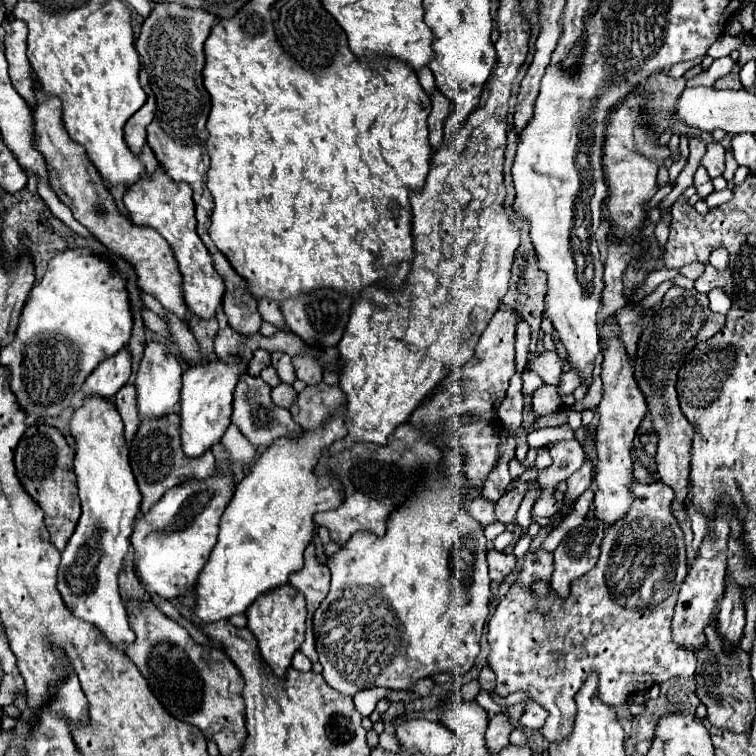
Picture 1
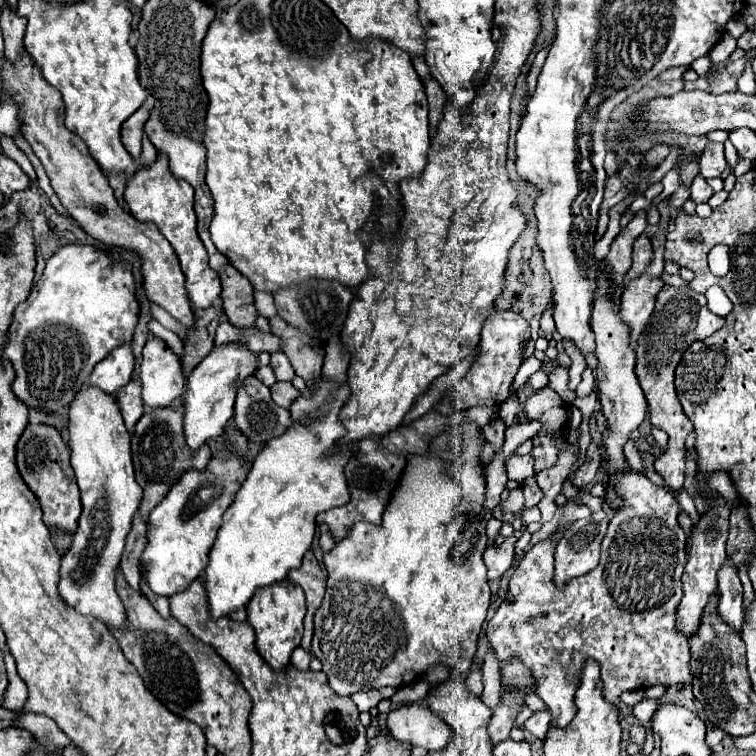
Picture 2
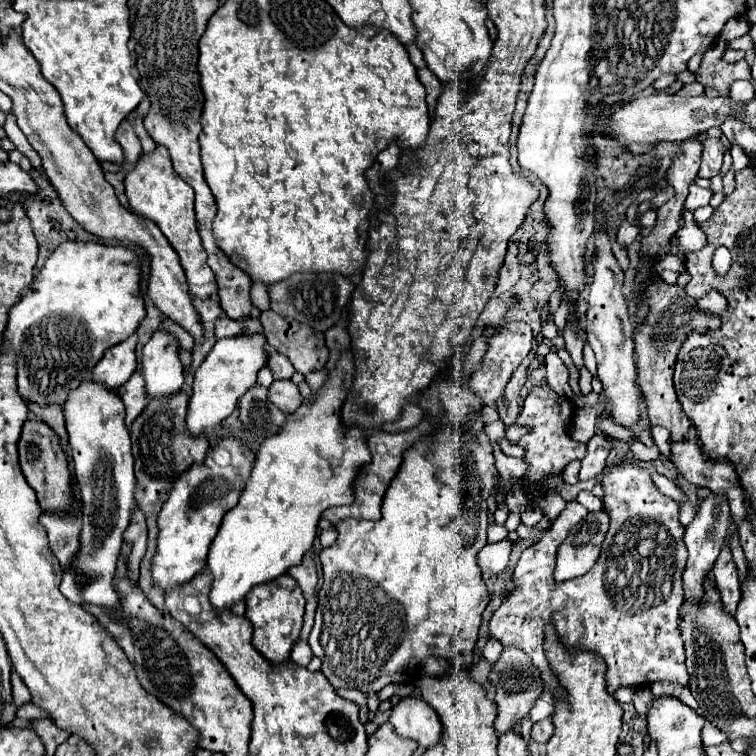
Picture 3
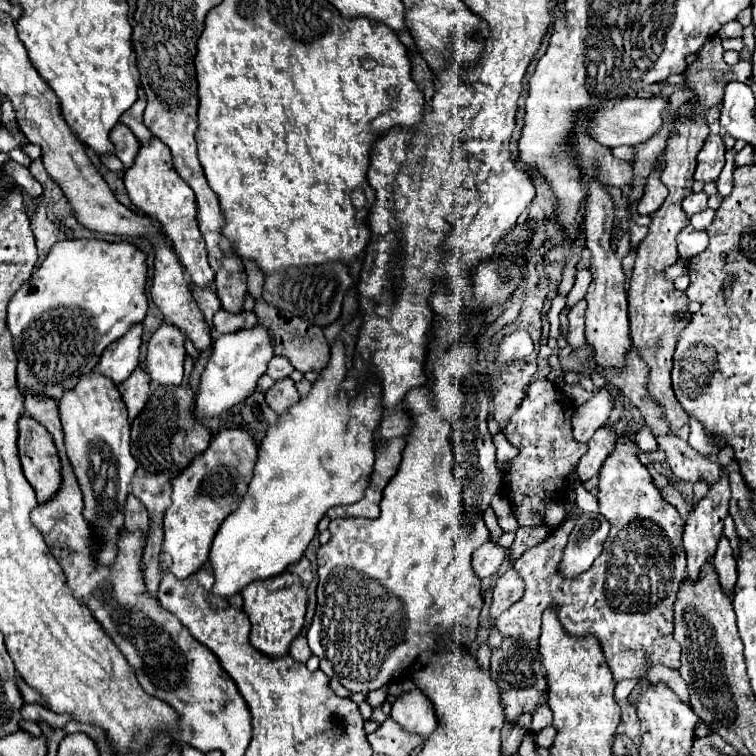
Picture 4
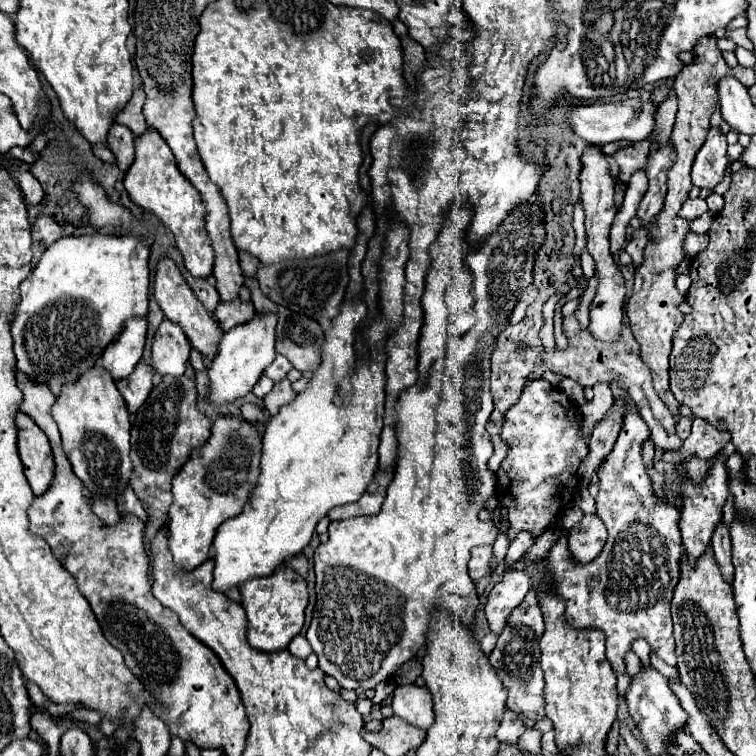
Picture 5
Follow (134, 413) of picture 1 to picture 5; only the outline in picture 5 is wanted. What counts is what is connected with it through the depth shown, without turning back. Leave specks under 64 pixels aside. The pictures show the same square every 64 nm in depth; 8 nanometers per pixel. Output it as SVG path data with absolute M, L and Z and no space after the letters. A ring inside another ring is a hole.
M138 362L130 376L116 382L116 388L124 396L130 412L136 412L144 404L146 396L152 390L152 378L154 378L154 368L146 362Z

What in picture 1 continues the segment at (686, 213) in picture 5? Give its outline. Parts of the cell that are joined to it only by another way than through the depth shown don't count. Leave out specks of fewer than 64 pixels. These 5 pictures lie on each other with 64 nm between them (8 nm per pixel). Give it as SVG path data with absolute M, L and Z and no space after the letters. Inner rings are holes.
M700 166L698 170L696 170L696 174L694 174L694 188L696 188L696 194L702 198L702 200L706 200L712 192L714 192L714 186L712 186L712 180L710 180L710 176L706 174L706 170Z

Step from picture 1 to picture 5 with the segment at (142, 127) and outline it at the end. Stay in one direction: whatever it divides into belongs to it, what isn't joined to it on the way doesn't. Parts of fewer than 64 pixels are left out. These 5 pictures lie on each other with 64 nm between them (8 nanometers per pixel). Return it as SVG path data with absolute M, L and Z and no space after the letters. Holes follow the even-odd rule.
M112 124L106 142L116 158L116 166L126 172L134 162L134 134L122 124Z

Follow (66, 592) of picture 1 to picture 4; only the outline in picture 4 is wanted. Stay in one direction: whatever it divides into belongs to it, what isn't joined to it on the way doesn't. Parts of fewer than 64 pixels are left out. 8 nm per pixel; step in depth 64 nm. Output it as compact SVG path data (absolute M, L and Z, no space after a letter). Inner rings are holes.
M92 372L90 376L82 376L74 392L66 392L66 396L58 400L58 416L70 464L84 494L86 518L102 540L98 560L102 564L112 564L116 558L116 538L124 526L122 508L130 494L130 482L136 470L136 460L130 454L130 422L126 406L122 408L122 396L116 384L110 378L100 376L100 372Z

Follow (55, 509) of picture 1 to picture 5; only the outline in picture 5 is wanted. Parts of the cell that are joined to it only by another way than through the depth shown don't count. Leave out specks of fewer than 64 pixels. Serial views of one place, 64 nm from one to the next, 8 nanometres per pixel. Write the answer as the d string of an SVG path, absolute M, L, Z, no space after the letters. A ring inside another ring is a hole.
M18 412L14 422L18 428L18 450L24 464L24 474L30 482L32 492L40 496L48 490L54 478L52 448L48 444L46 434L38 428L38 424L30 416Z

